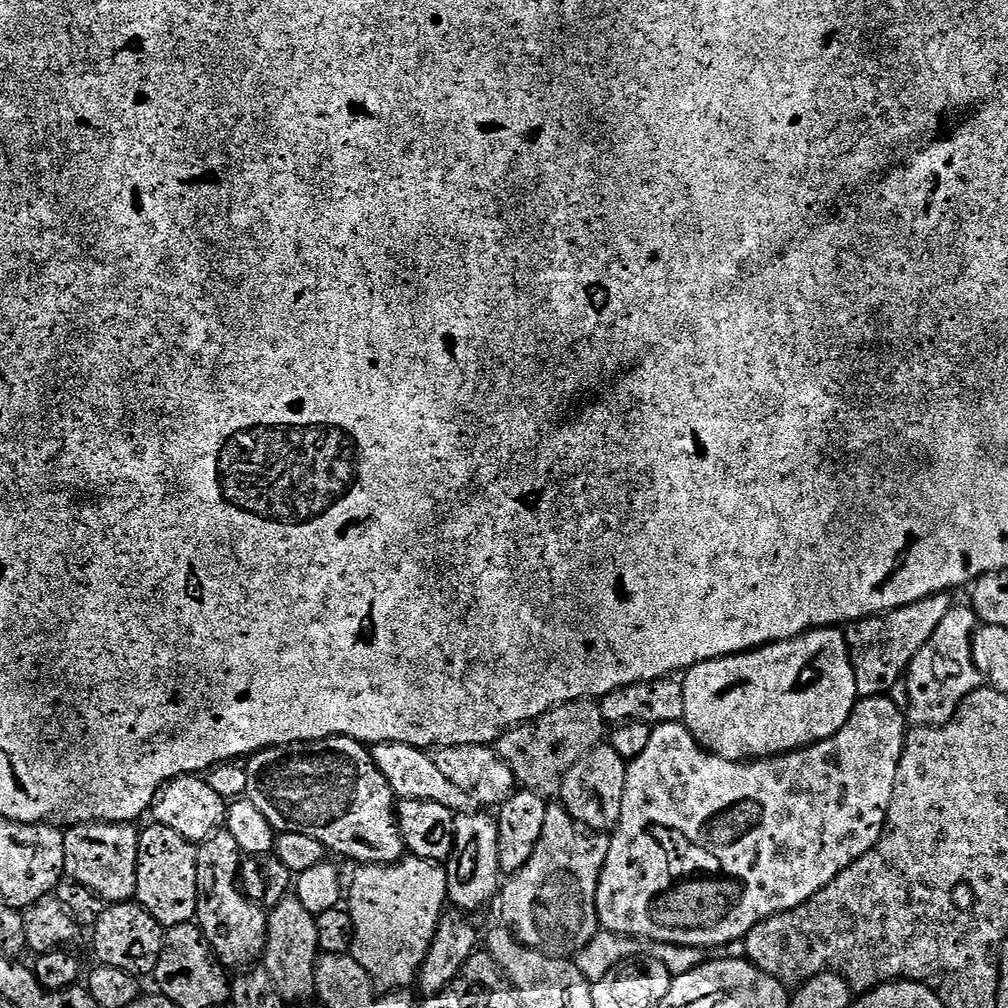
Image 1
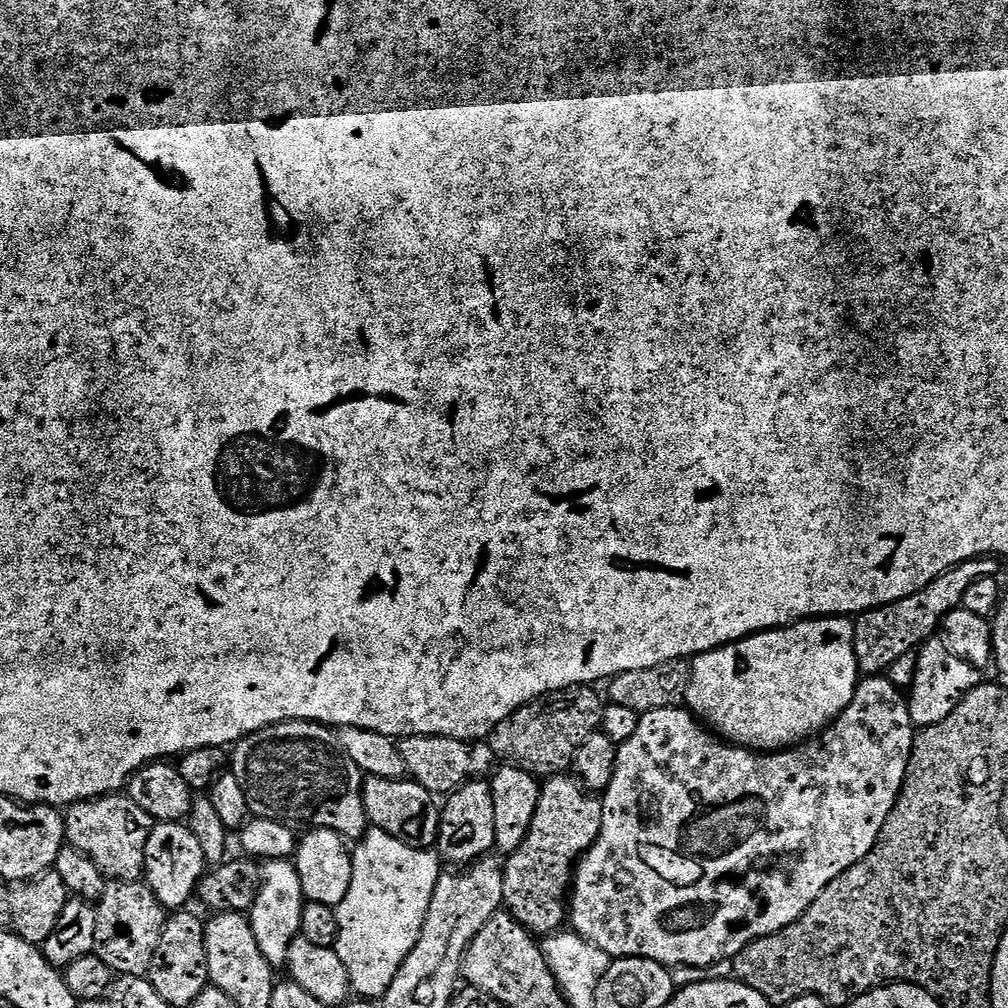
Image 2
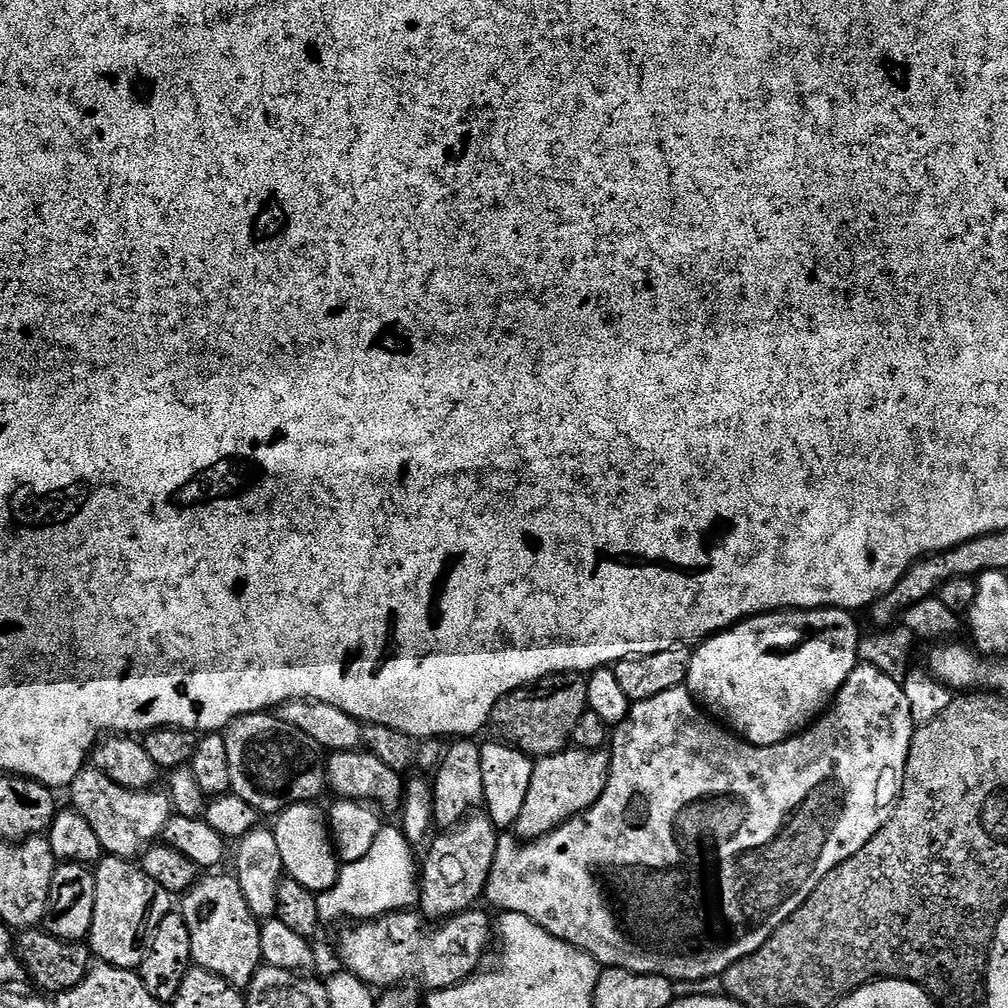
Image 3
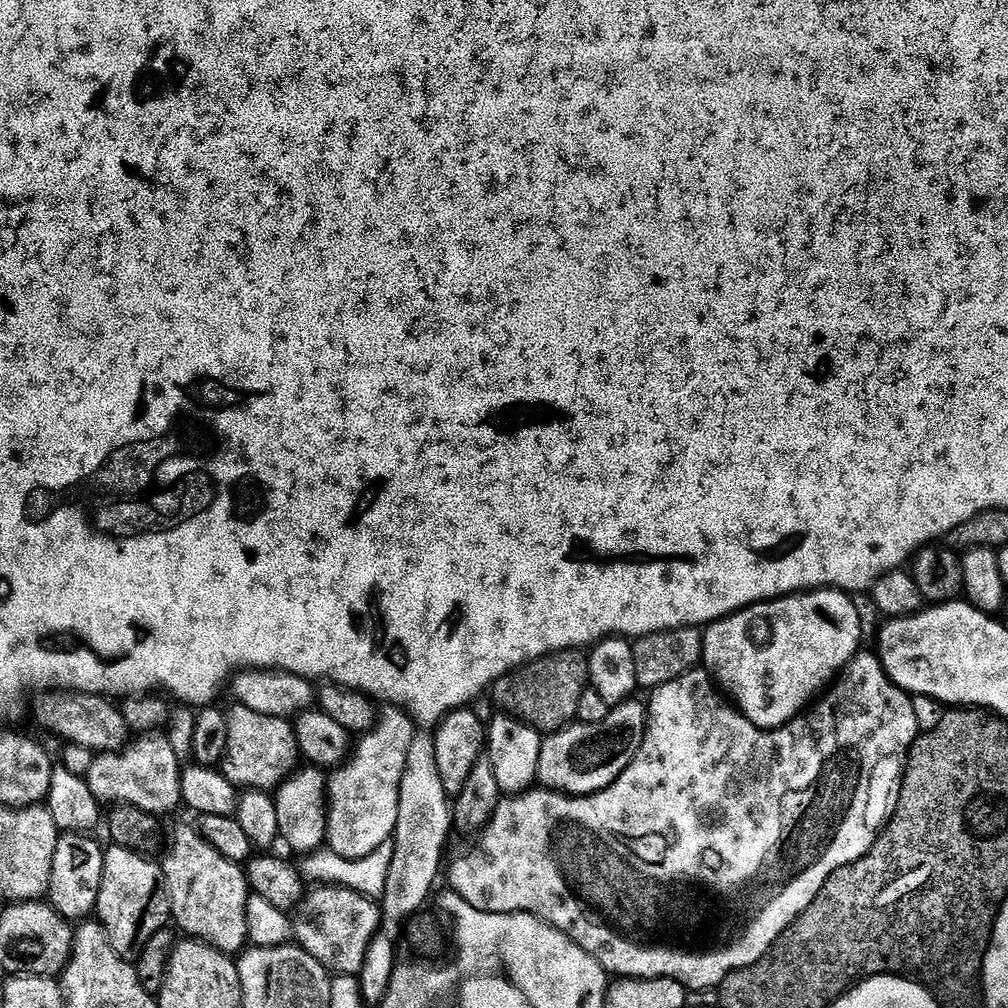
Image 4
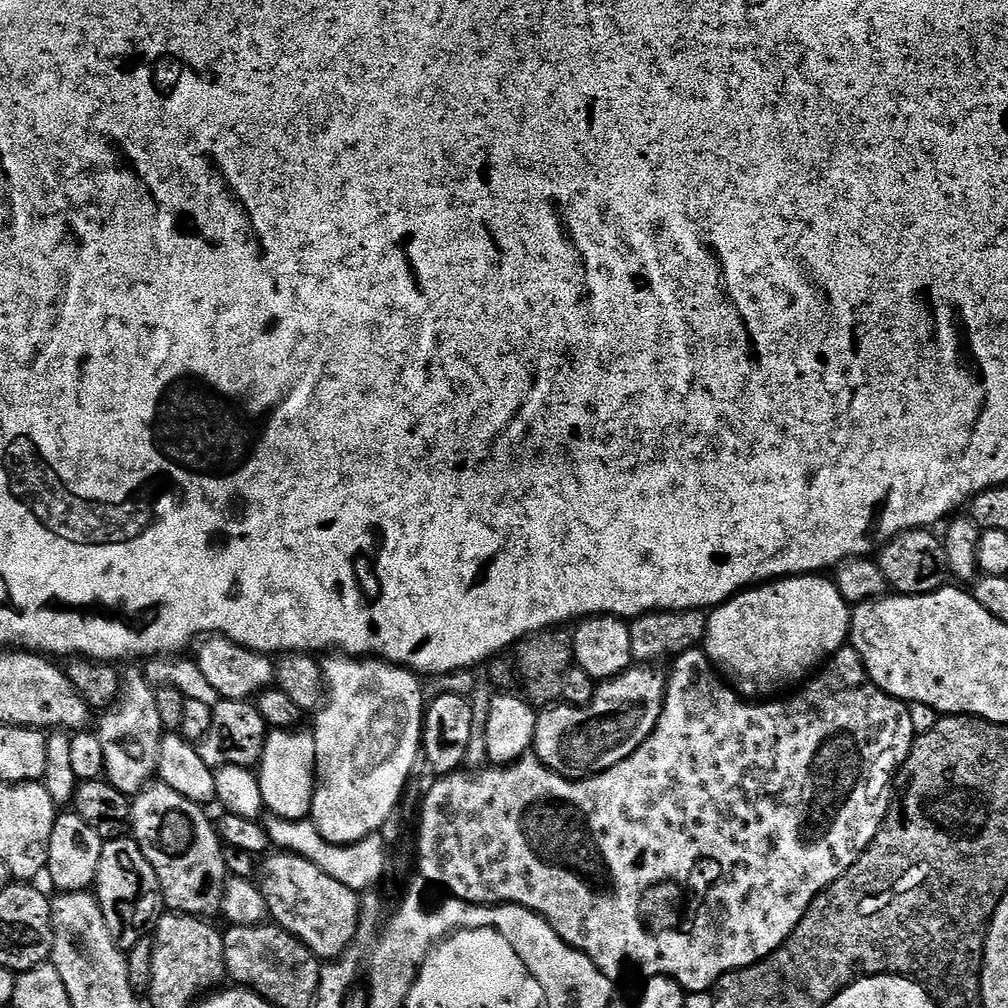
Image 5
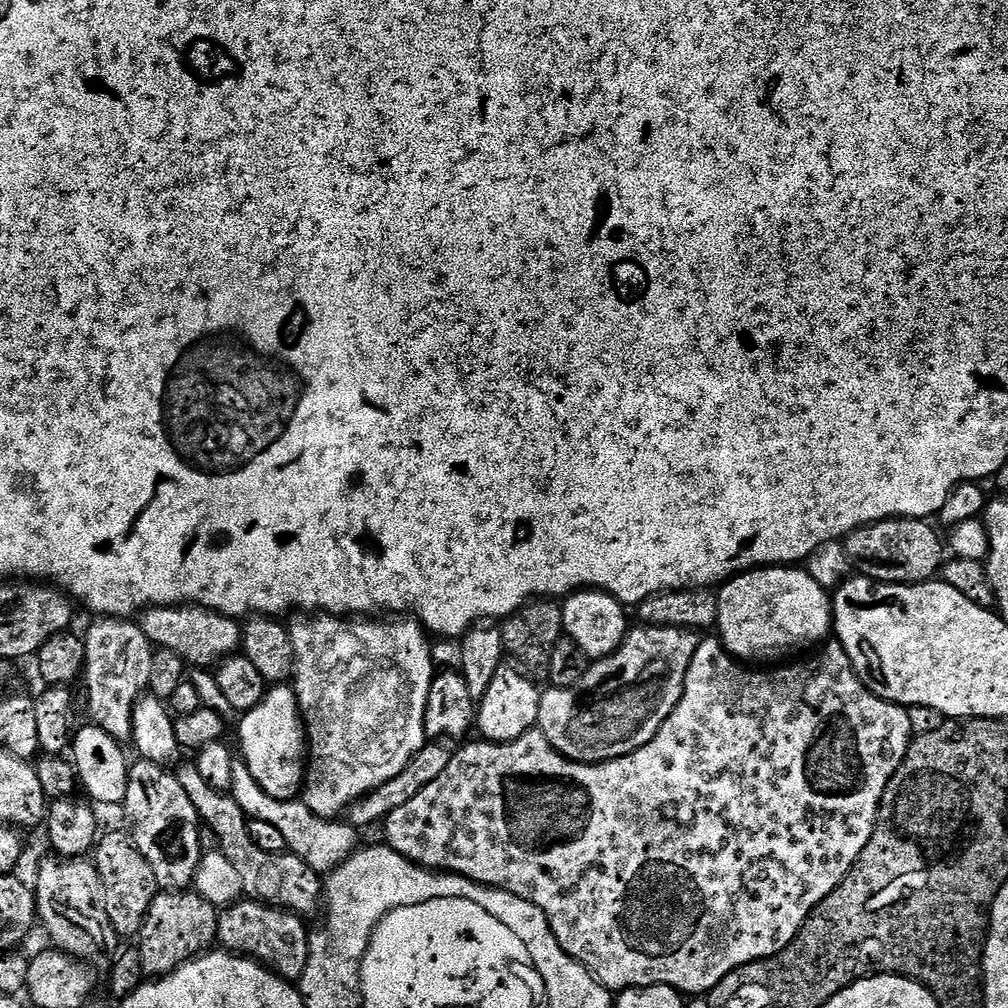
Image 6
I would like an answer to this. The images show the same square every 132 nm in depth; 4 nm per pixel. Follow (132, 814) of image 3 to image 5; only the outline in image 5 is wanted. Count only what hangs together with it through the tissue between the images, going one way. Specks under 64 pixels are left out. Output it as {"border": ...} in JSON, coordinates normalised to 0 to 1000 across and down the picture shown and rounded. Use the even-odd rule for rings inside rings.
{"border":[[[135,661],[124,663],[127,664],[121,667],[119,689],[115,697],[100,709],[103,711],[99,714],[97,729],[107,777],[112,778],[124,792],[134,792],[148,781],[149,775],[156,769],[159,732],[164,729],[165,723],[157,708],[154,686],[146,679],[142,666]]]}

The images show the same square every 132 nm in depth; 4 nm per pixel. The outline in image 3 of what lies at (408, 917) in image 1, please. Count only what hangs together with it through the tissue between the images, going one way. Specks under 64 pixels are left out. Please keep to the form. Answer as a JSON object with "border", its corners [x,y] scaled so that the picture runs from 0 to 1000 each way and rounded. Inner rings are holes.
{"border":[[[378,820],[375,831],[371,833],[371,839],[367,839],[367,847],[363,851],[355,851],[355,855],[341,857],[337,863],[337,870],[333,873],[333,878],[326,885],[316,886],[318,910],[329,913],[337,913],[340,909],[346,909],[346,914],[360,915],[363,913],[373,913],[377,909],[383,909],[387,905],[405,903],[414,896],[415,893],[415,849],[411,846],[411,839],[402,830],[396,820]]]}

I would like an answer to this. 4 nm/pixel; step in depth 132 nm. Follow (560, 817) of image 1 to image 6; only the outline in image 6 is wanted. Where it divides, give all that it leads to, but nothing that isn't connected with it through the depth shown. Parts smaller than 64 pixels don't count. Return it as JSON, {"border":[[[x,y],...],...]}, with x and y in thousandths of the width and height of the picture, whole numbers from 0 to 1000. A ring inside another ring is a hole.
{"border":[[[628,622],[619,639],[604,651],[586,656],[581,669],[577,669],[569,681],[544,681],[537,686],[532,713],[534,724],[554,748],[574,758],[596,758],[599,754],[608,754],[641,740],[645,732],[653,728],[669,700],[673,700],[681,677],[681,665],[685,663],[688,645],[692,645],[694,637],[695,632],[686,623]]]}

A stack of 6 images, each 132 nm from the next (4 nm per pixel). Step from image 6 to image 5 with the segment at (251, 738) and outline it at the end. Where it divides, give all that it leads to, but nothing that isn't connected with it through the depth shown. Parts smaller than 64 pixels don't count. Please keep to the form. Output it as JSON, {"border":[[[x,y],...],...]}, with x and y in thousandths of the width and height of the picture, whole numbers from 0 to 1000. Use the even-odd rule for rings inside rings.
{"border":[[[267,725],[256,759],[262,801],[269,809],[282,813],[305,814],[310,808],[313,783],[313,741],[309,725],[298,725]]]}

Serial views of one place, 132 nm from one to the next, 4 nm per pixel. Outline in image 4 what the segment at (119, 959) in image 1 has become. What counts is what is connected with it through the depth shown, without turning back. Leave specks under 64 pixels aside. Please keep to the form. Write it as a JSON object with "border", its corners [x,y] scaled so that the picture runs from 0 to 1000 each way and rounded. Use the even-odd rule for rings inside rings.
{"border":[[[111,839],[108,842],[103,845],[101,879],[94,908],[107,928],[107,938],[121,951],[131,954],[139,947],[145,935],[157,927],[157,923],[168,920],[171,896],[167,894],[162,860],[154,852],[139,849],[124,841]]]}

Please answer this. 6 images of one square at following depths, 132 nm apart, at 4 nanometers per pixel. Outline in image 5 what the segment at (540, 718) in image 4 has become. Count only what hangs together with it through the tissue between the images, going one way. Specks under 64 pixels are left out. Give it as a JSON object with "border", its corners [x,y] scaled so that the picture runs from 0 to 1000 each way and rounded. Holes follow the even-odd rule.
{"border":[[[541,625],[521,631],[491,652],[483,660],[483,674],[489,684],[513,690],[529,702],[539,704],[551,699],[559,691],[558,677],[562,677],[562,669],[568,659],[566,630],[563,626],[560,628],[560,625]]]}

